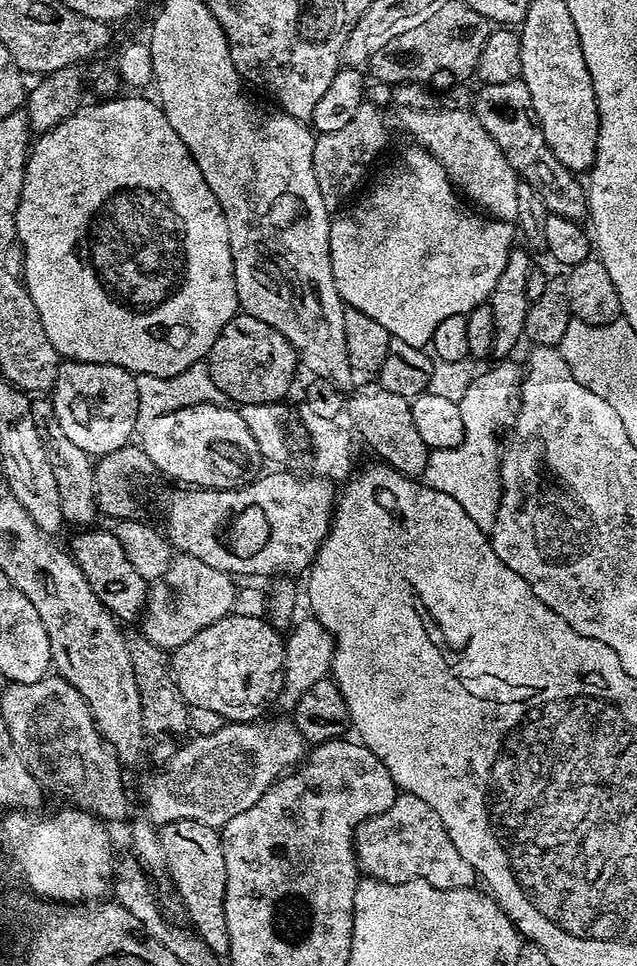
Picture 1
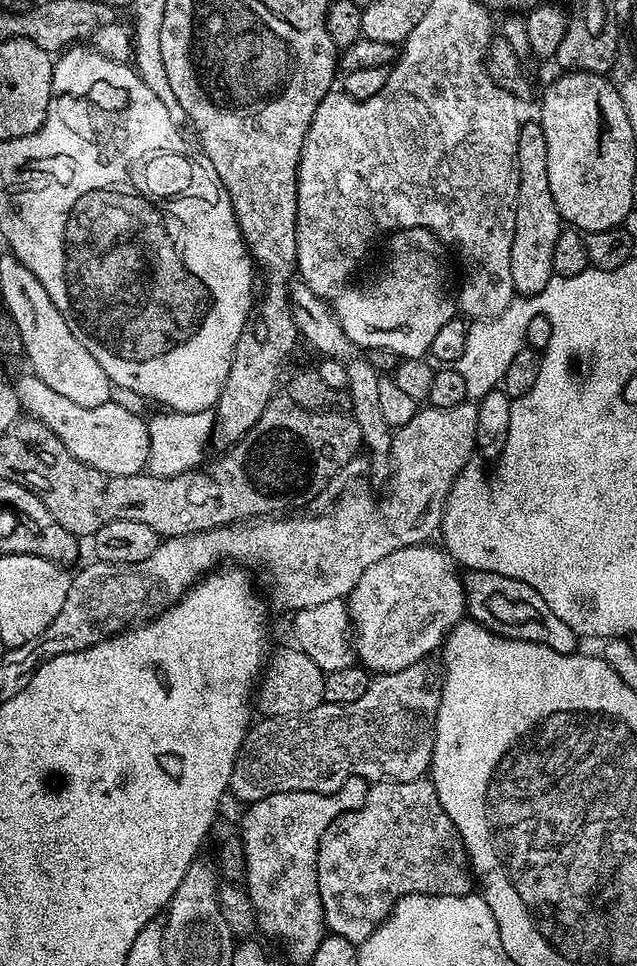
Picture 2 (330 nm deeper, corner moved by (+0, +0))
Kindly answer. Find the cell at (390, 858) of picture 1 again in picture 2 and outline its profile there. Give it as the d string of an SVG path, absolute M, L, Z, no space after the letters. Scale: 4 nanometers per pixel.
M431 779L418 780L381 780L369 787L364 804L355 808L352 812L341 812L326 826L326 834L322 834L322 842L318 846L318 858L316 859L316 873L318 874L318 894L322 898L324 907L324 923L327 931L333 936L346 938L350 943L360 945L392 912L392 907L404 896L466 896L473 891L474 876L468 863L468 852L464 848L462 838L450 822L450 814L442 810L442 802L438 802L438 794L434 790Z

